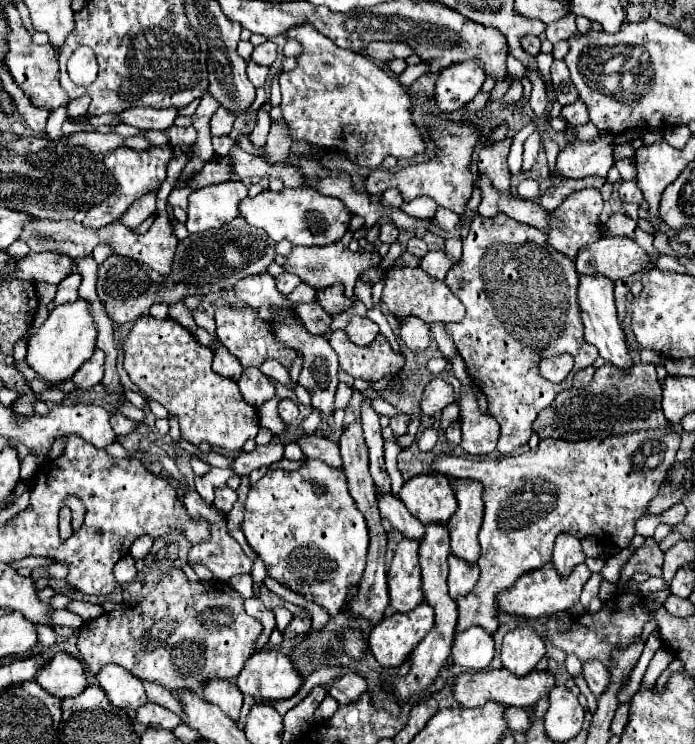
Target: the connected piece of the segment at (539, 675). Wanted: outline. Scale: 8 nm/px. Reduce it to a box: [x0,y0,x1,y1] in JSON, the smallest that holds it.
[452,669,554,707]

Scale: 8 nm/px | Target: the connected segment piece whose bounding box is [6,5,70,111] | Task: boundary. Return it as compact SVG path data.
M8 5L6 13L8 13L8 27L10 27L6 65L8 65L10 75L14 77L18 87L30 97L32 105L36 105L40 109L46 109L46 111L54 111L54 109L66 105L70 101L70 97L64 93L64 89L58 83L58 57L56 57L54 47L50 43L36 45L32 41L32 37L24 29L22 19L20 19L20 15L18 15L14 5Z

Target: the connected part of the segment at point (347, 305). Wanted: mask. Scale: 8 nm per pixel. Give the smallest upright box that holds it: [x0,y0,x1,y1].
[317,283,354,316]

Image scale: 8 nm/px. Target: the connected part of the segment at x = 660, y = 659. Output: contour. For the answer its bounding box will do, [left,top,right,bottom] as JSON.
[640,649,672,691]

